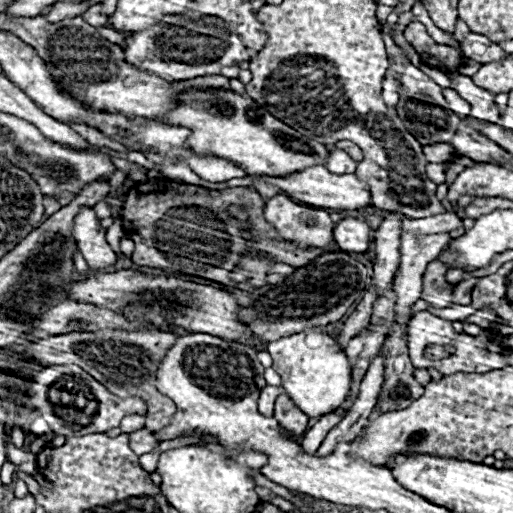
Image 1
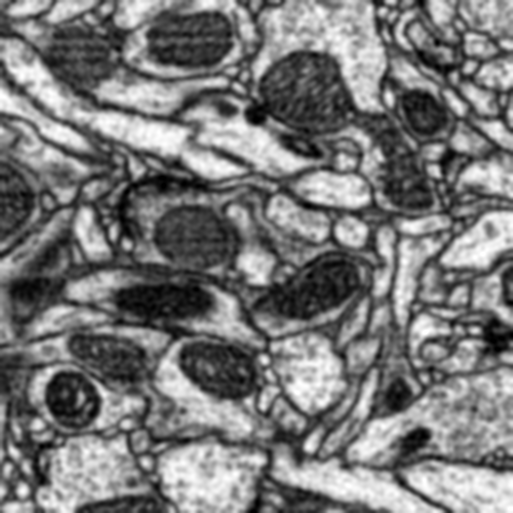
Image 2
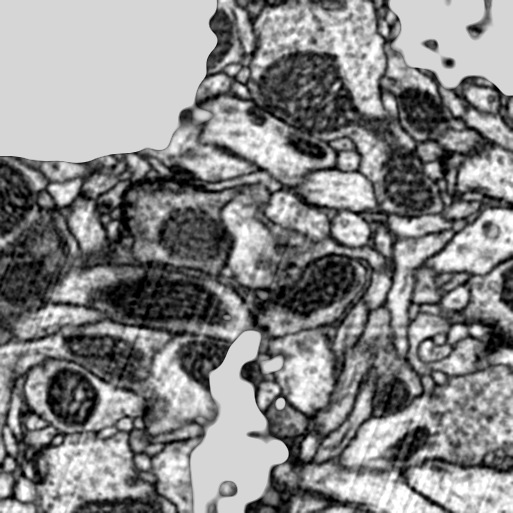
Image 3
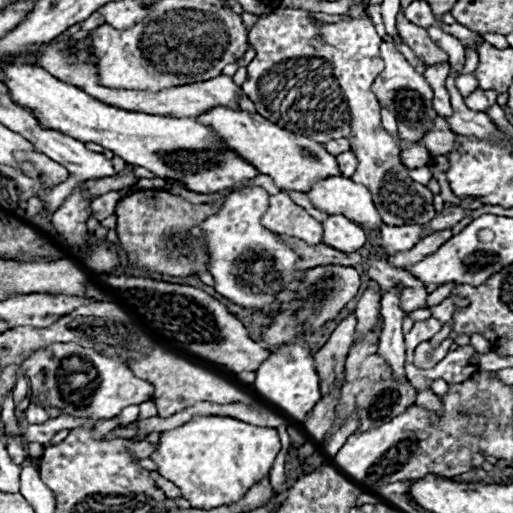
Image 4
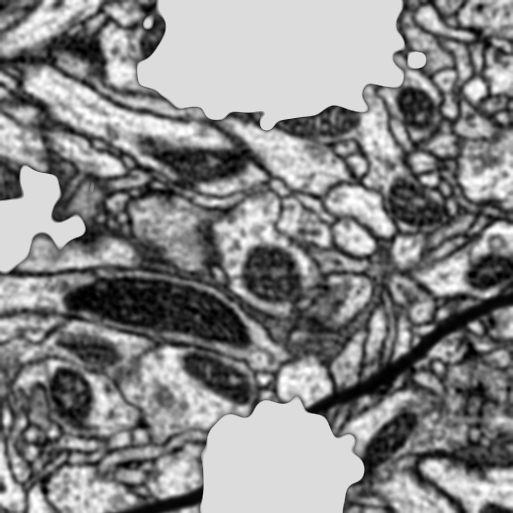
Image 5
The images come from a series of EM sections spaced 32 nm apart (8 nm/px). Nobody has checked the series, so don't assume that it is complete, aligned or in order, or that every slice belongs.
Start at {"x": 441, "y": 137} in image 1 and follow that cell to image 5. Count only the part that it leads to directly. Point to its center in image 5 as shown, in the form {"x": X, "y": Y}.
{"x": 406, "y": 92}

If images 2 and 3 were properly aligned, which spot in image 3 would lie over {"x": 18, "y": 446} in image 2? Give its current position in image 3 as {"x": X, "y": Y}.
{"x": 18, "y": 446}

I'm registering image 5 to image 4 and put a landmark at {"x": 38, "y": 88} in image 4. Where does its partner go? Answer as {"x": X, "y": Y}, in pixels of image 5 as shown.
{"x": 47, "y": 84}

